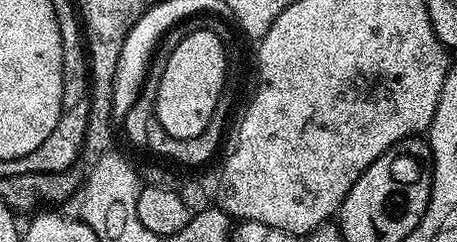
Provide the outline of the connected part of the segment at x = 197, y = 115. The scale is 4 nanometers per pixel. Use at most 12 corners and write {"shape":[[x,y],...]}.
{"shape":[[197,28],[167,60],[155,114],[174,139],[206,130],[230,75]]}

